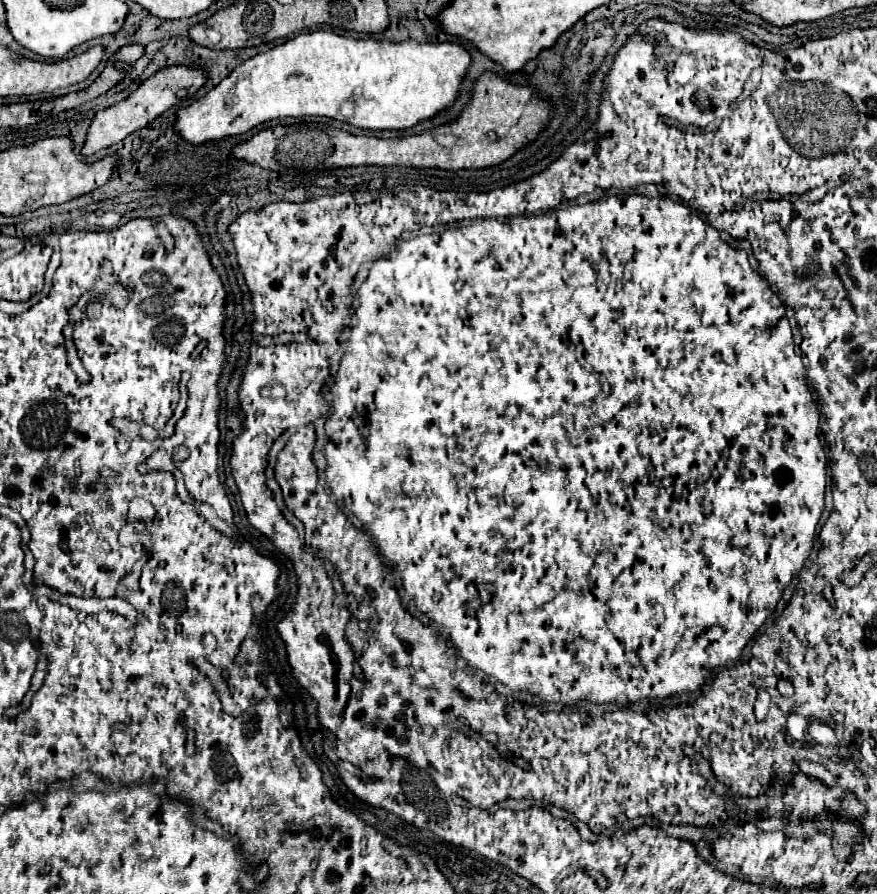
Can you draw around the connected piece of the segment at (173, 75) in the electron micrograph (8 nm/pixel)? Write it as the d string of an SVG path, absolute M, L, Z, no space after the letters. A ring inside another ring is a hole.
M171 65L169 69L159 69L159 73L145 79L137 91L133 91L127 101L119 101L103 111L99 111L87 131L87 141L83 145L83 155L95 155L101 149L107 149L127 135L135 133L137 129L143 129L151 121L155 121L159 115L163 115L167 109L171 109L177 103L177 91L189 89L191 95L195 95L203 85L207 83L207 71L205 69L193 69L191 65Z

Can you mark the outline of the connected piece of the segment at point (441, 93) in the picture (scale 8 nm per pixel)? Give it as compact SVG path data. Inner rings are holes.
M313 31L297 35L295 39L259 53L241 63L229 77L225 77L205 97L193 105L177 111L177 131L193 145L205 141L223 139L229 135L241 135L265 121L281 117L321 115L339 119L361 129L407 129L415 123L433 117L435 113L449 107L459 91L461 77L471 63L469 53L457 43L419 43L419 41L373 41L373 39L351 39L335 35L331 31Z

